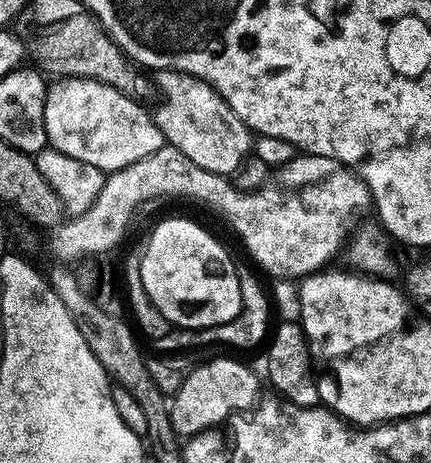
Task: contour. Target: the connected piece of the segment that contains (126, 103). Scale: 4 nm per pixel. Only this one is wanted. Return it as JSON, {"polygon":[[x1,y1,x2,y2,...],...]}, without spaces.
{"polygon":[[64,76,56,80,53,86,51,83,47,91,44,119,51,149,66,152,66,156,74,156,74,160,83,160,85,164,94,164,94,168,111,172,126,168,138,160,146,160,146,156,158,152,166,144,155,117,149,112,147,114,139,106,141,103,137,99,118,92,118,88,110,88,110,84,102,84,89,78]]}

